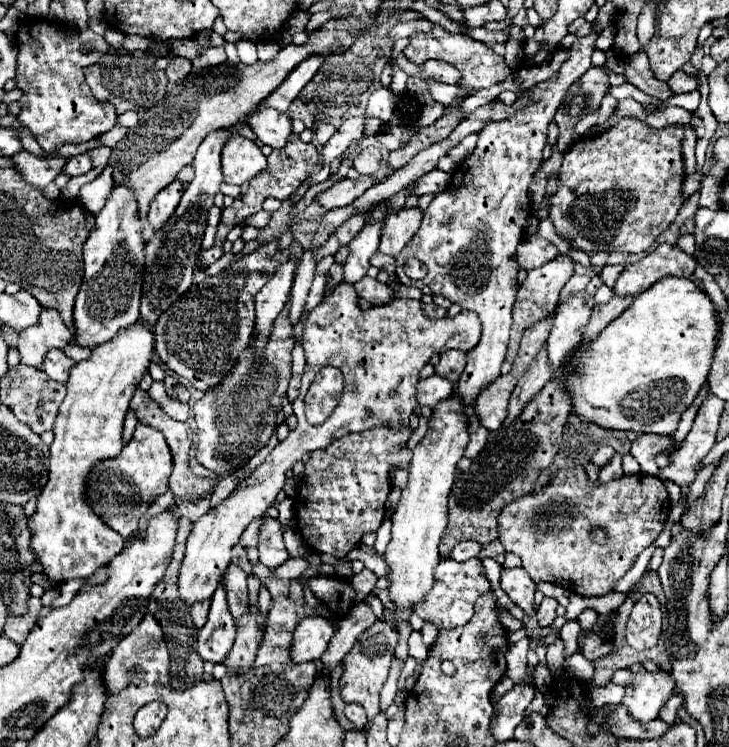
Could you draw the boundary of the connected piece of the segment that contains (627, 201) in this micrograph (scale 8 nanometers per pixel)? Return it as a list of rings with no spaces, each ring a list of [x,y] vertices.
[[[622,119],[614,129],[606,131],[606,133],[600,133],[596,137],[582,137],[580,141],[576,141],[572,145],[572,149],[564,153],[564,163],[562,163],[562,169],[560,169],[560,187],[558,187],[556,195],[550,199],[552,201],[550,219],[552,219],[558,235],[564,237],[566,241],[572,241],[578,249],[588,251],[588,253],[592,253],[592,251],[644,253],[644,251],[648,251],[656,243],[656,237],[660,233],[664,233],[674,223],[680,207],[686,201],[684,191],[682,191],[682,183],[684,183],[684,175],[686,175],[684,173],[684,159],[682,159],[682,139],[684,139],[684,127],[682,125],[672,125],[672,127],[666,127],[666,129],[652,129],[638,119]]]

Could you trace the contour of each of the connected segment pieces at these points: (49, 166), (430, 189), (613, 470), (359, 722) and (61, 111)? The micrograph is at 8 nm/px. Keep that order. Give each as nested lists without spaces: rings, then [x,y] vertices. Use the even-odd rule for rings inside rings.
[[[23,149],[12,157],[14,169],[20,171],[20,175],[34,187],[46,189],[50,181],[54,181],[62,173],[62,165],[66,165],[66,159],[70,157],[36,157],[30,151]]]
[[[434,169],[430,173],[426,173],[424,177],[420,177],[414,185],[414,195],[424,195],[424,193],[440,193],[446,191],[450,185],[450,177],[452,173],[444,173],[440,169]]]
[[[616,453],[612,459],[610,459],[610,463],[602,469],[602,473],[600,473],[600,481],[612,481],[612,479],[618,479],[618,477],[622,477],[624,473],[622,473],[622,453]]]
[[[352,703],[352,705],[346,705],[346,709],[344,709],[344,715],[356,725],[356,727],[364,727],[366,723],[368,723],[368,717],[366,717],[366,713],[364,713],[364,709],[362,709],[362,705],[356,705],[356,703]]]
[[[26,17],[20,21],[14,41],[18,47],[16,87],[22,91],[18,121],[30,129],[44,153],[54,153],[66,143],[86,143],[114,127],[118,117],[114,107],[96,101],[84,81],[84,69],[92,65],[92,55],[98,55],[98,49],[110,49],[104,37],[90,29],[62,29],[48,17]],[[86,41],[92,41],[96,51],[82,53],[80,45]]]

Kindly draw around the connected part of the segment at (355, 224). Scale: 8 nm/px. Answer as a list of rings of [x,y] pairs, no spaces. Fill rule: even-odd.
[[[354,215],[354,217],[350,217],[350,221],[346,221],[346,223],[336,231],[336,237],[338,237],[340,245],[348,245],[348,243],[362,231],[362,225],[364,225],[364,215]]]

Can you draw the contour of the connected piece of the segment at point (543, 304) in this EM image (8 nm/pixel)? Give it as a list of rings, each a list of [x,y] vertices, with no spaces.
[[[560,253],[558,259],[548,261],[546,265],[528,271],[528,277],[524,279],[524,283],[522,283],[520,289],[518,289],[516,303],[514,303],[514,311],[512,311],[514,323],[512,323],[510,343],[508,343],[508,355],[506,355],[506,359],[508,359],[510,363],[516,359],[522,333],[524,333],[530,325],[546,319],[546,317],[556,309],[558,299],[560,299],[560,291],[562,291],[562,287],[566,285],[566,281],[568,281],[572,275],[574,275],[574,261],[572,261],[572,255],[570,255],[570,253]]]

